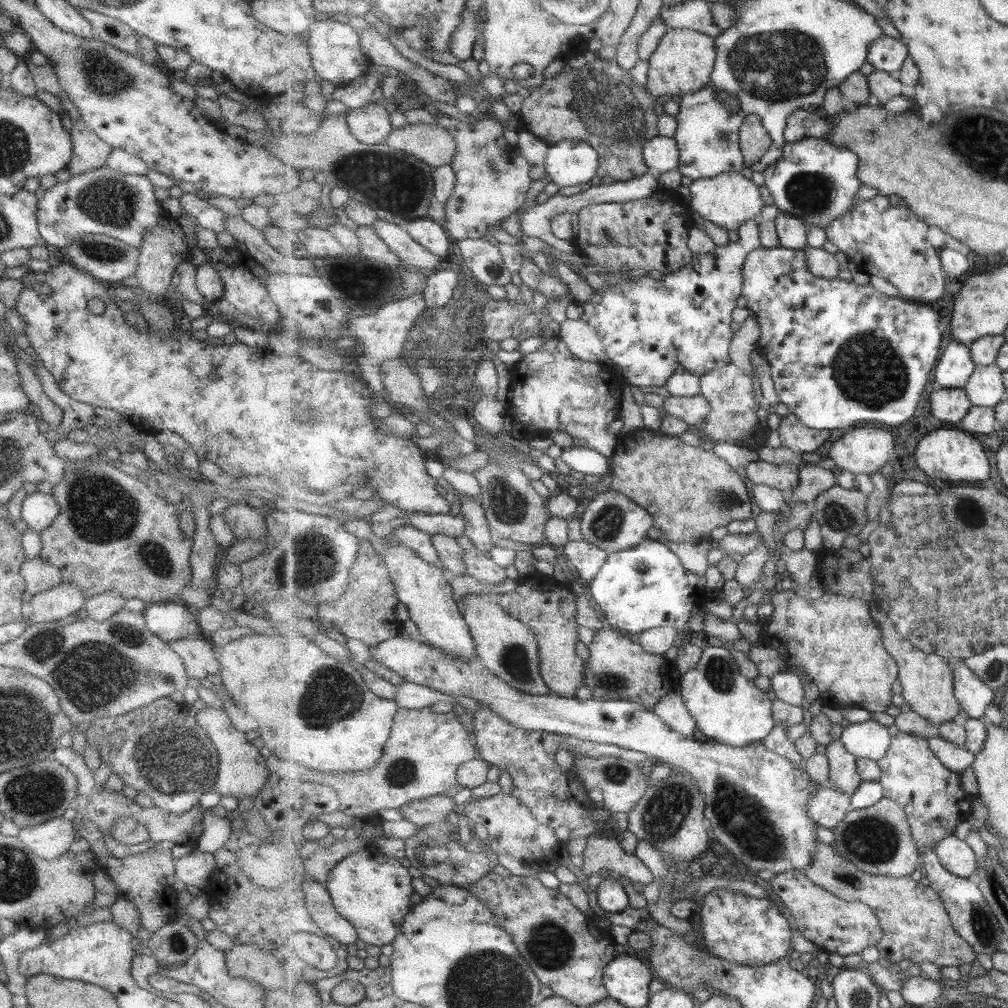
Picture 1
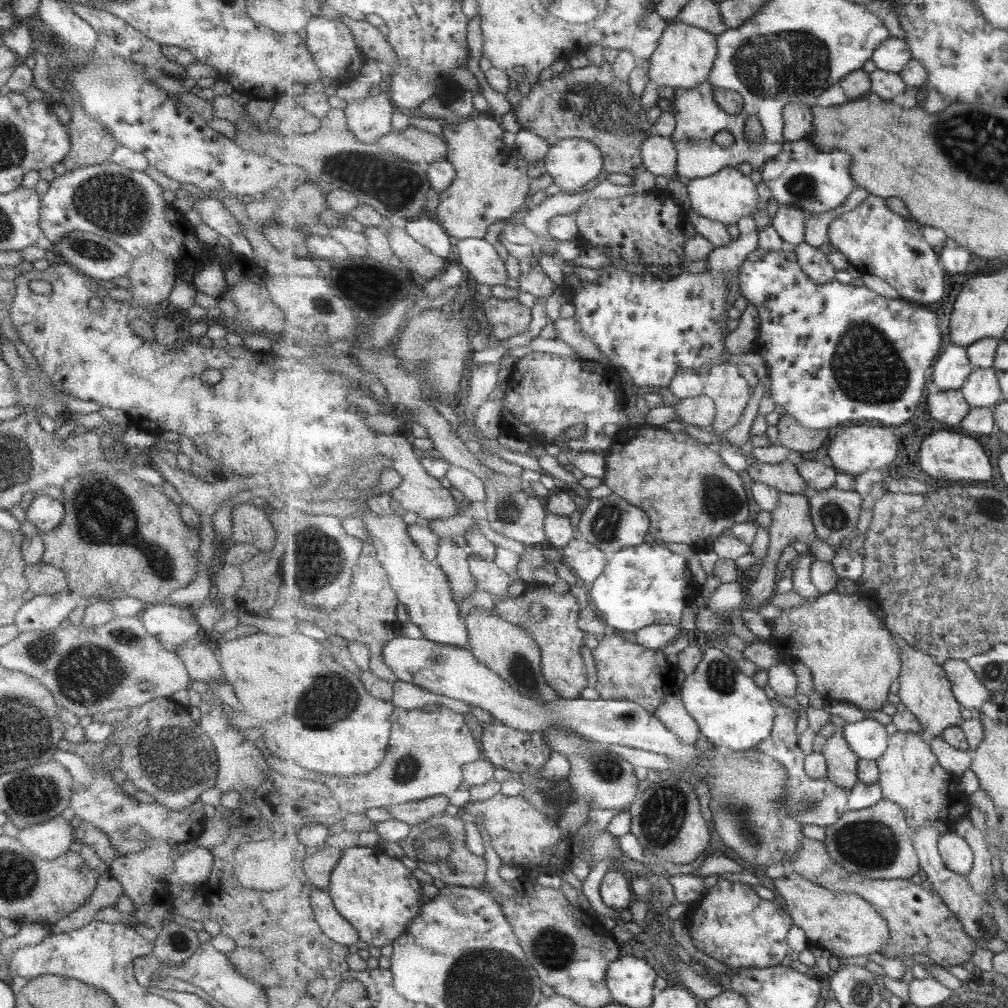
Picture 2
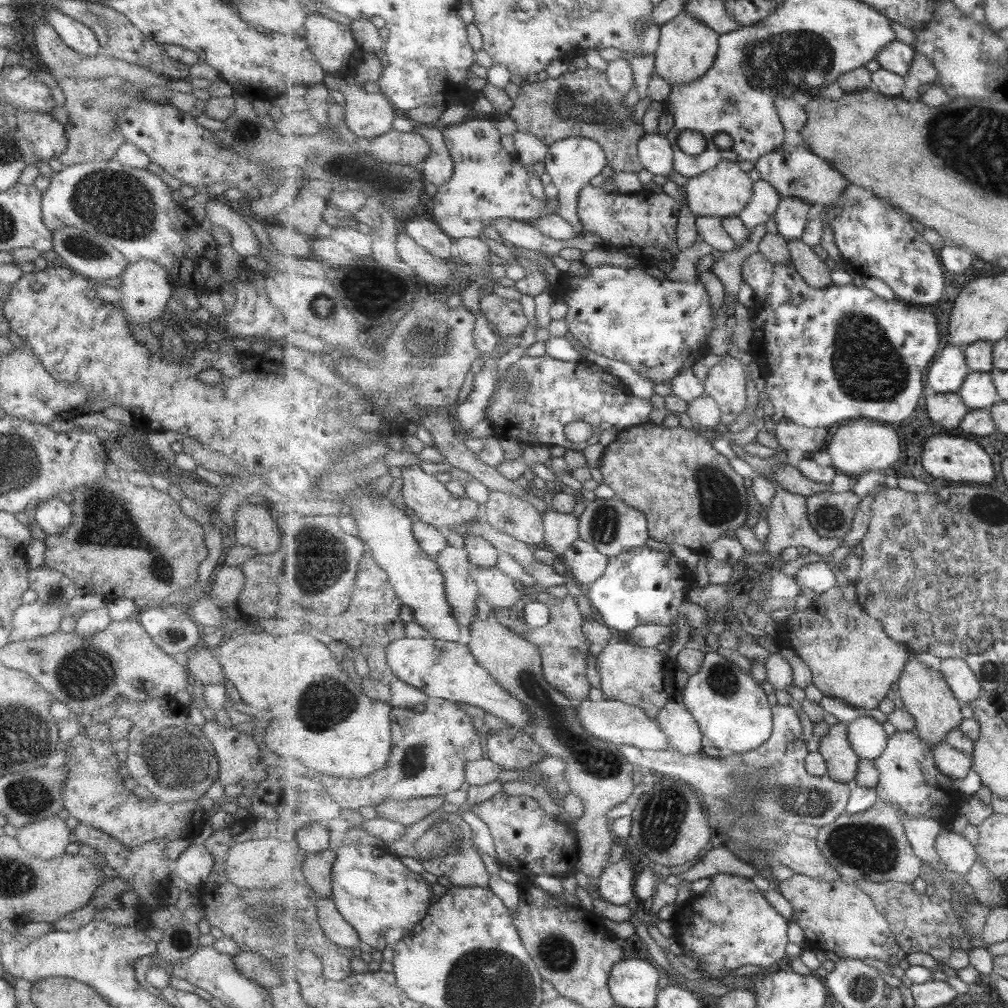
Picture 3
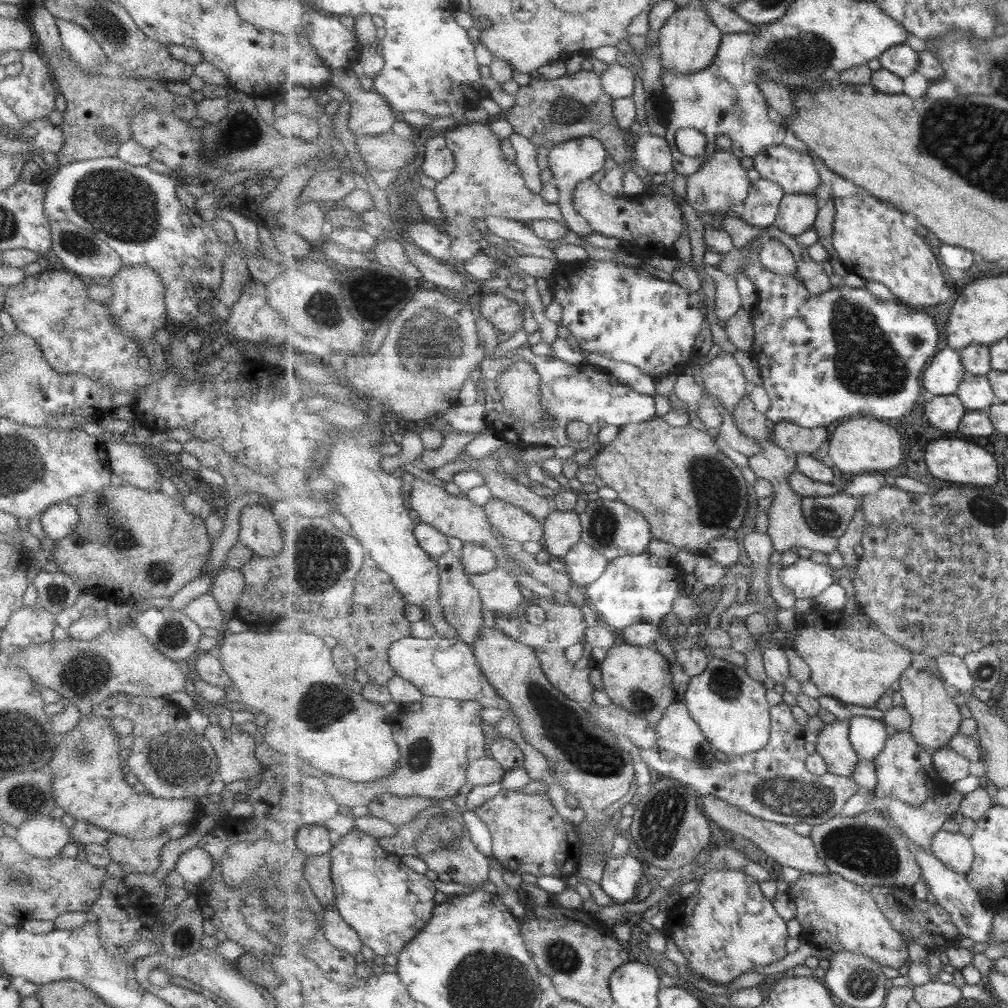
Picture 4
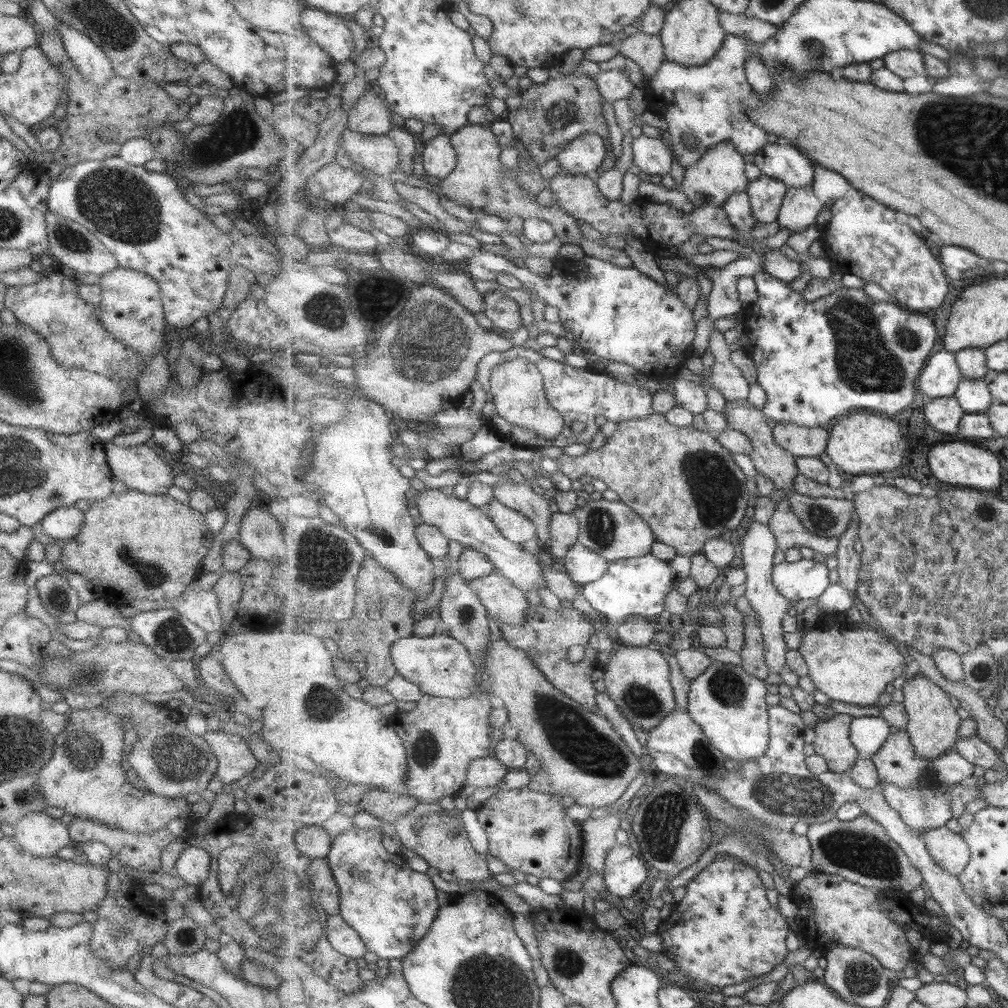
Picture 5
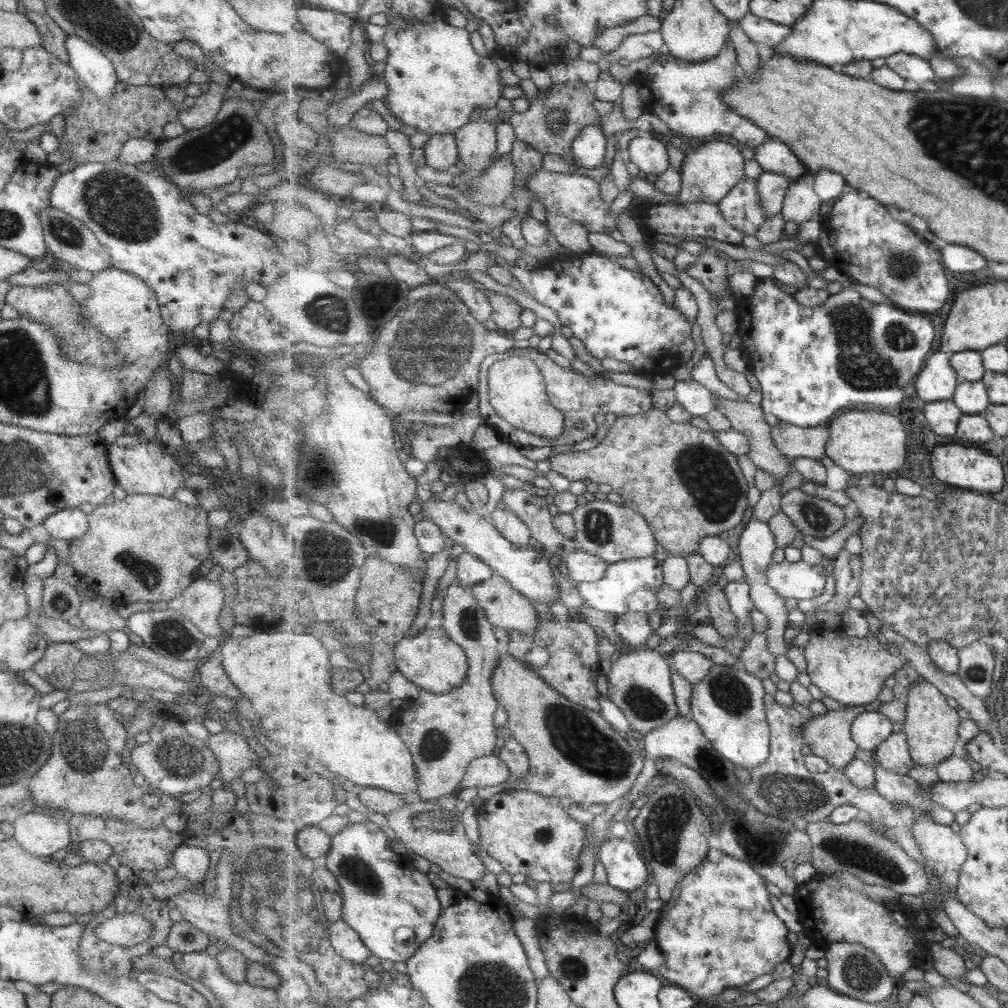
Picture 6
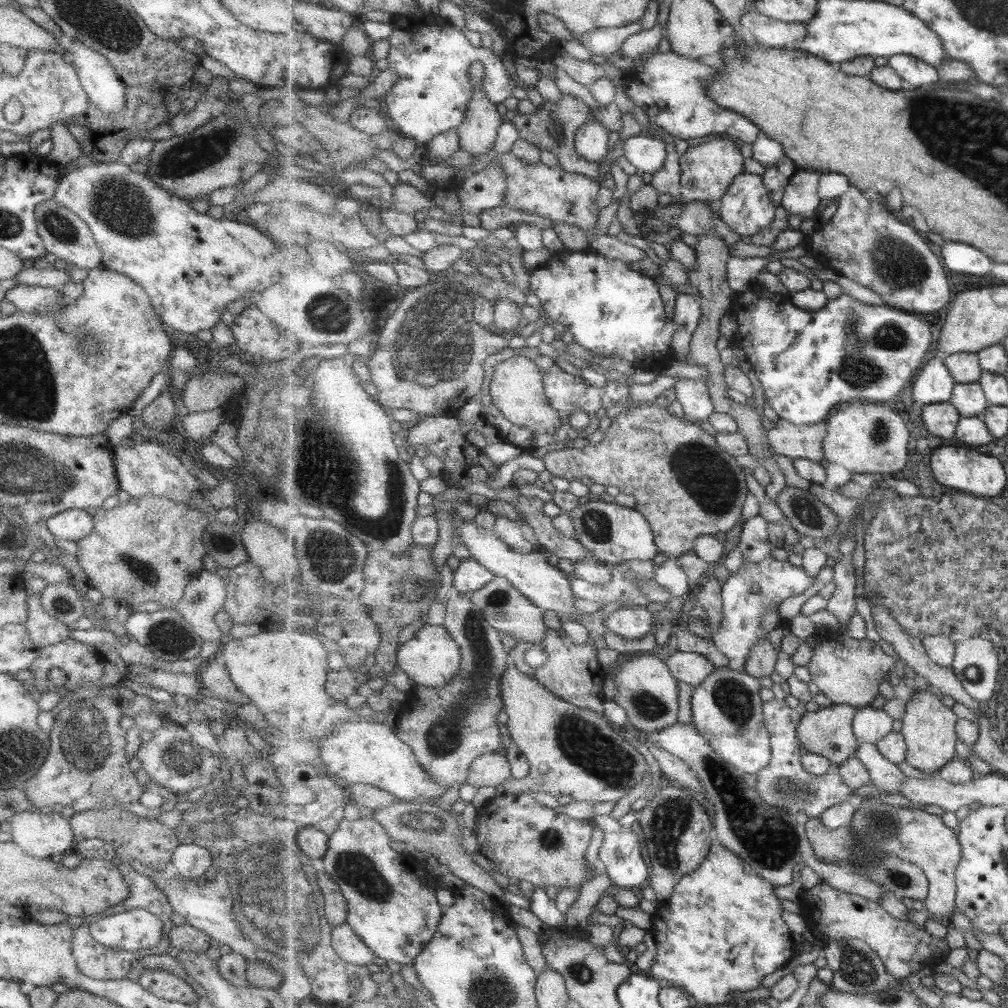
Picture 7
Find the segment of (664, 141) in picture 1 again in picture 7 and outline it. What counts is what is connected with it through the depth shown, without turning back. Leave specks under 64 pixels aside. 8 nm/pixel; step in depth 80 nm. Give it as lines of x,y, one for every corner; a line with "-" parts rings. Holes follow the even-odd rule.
639,134
625,140
623,152
638,173
648,173
652,176
665,167
668,159
665,142

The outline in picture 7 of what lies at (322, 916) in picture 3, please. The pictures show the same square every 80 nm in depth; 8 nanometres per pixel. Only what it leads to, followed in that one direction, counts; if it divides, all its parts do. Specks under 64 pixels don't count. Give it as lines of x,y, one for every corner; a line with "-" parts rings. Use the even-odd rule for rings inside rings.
349,923
334,926
332,942
335,952
345,961
359,966
373,964
377,955
356,934

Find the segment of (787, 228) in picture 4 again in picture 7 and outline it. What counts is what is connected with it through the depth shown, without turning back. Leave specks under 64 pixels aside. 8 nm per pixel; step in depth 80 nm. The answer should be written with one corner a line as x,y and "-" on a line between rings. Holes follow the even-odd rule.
799,170
785,189
782,206
789,214
816,213
824,203
819,195
823,172

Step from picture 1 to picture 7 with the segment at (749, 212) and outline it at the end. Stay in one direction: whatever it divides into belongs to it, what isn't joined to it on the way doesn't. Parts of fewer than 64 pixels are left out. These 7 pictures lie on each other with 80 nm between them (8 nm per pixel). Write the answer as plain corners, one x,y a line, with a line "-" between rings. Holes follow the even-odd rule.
715,139
691,147
680,156
682,170
682,194
680,200
687,204
693,200
704,201
719,211
722,199
728,194
729,188
739,175
745,173
745,158
741,150
728,139

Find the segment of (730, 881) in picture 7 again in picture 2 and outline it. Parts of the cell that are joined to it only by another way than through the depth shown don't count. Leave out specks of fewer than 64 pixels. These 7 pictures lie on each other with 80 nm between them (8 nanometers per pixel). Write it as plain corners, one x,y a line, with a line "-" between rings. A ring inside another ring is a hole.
719,878
704,899
692,905
682,920
689,930
692,944
729,968
777,966
791,952
787,934
794,920
790,913
783,911
780,902
759,898
756,890
746,883

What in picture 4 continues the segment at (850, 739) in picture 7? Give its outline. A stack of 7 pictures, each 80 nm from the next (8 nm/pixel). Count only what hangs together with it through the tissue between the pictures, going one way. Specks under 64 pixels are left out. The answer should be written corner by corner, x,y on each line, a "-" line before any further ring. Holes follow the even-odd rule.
850,720
827,724
817,737
817,751
827,761
828,772
851,777
861,758
850,741

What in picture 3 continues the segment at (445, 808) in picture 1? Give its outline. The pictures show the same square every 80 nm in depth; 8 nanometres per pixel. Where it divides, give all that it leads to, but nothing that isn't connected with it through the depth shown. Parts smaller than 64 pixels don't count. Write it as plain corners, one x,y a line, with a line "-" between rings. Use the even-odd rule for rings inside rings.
444,796
417,798
409,801
395,801
389,799
381,805
377,805
377,816
396,820
405,826
421,822
436,810
439,810
445,804

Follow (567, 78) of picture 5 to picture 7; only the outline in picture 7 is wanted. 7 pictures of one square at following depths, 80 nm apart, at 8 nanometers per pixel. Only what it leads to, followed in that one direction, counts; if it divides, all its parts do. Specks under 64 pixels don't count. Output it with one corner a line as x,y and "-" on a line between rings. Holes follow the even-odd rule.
564,94
558,103
544,100
544,105
540,108
537,107
535,113
515,115
512,118
512,123
517,127
520,138
531,142
540,150
552,152
557,156
560,167
565,171
581,174
601,183
599,172
601,164
589,163
576,149
578,129
592,120
595,120
595,114
591,112
591,107
575,96

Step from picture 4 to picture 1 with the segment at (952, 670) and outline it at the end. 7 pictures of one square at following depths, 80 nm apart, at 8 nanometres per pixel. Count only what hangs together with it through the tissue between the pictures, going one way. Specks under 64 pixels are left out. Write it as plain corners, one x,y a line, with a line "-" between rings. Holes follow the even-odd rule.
954,666
956,697
962,710
970,719
984,719
985,710
995,700
995,689
983,682
973,670
962,666

